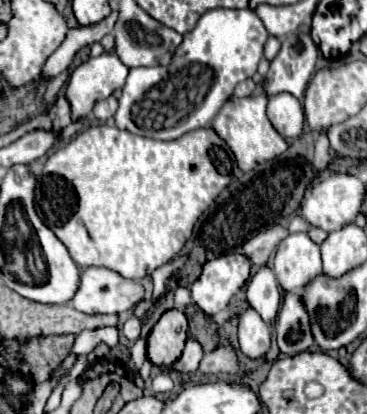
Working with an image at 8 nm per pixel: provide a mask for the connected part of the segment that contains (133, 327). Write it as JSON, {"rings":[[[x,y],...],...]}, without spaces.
{"rings":[[[134,316],[128,318],[128,320],[124,322],[122,332],[124,332],[124,336],[126,336],[128,340],[138,340],[138,336],[140,336],[140,320],[134,318]]]}

